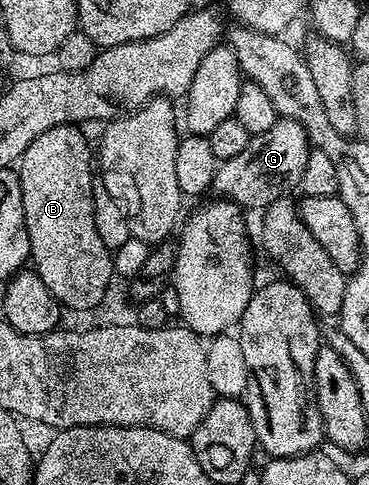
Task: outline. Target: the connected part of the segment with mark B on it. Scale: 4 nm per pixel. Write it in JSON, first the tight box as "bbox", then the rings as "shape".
{"bbox":[16,124,115,310],"shape":[[[61,124],[52,130],[44,130],[44,134],[40,134],[28,150],[24,150],[16,171],[20,178],[20,194],[24,198],[24,222],[28,226],[33,271],[38,273],[40,282],[48,286],[61,307],[88,310],[104,298],[115,274],[111,249],[106,248],[104,242],[100,242],[100,234],[96,234],[92,194],[96,172],[92,167],[92,144],[86,141],[82,132],[85,131],[73,124]]]}

